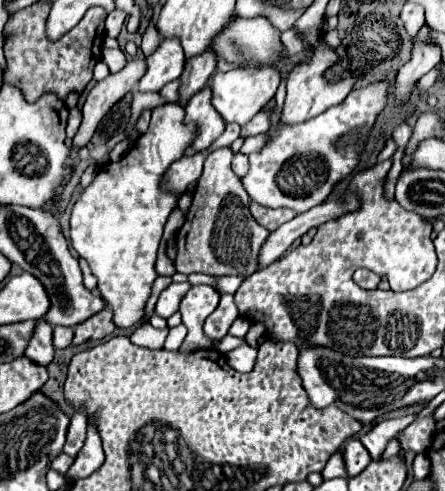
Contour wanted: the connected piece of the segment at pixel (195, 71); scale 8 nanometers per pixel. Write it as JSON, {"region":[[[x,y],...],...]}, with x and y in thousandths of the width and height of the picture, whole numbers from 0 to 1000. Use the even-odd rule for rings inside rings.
{"region":[[[465,98],[456,110],[443,110],[434,118],[420,122],[416,130],[416,147],[407,151],[407,212],[420,208],[425,196],[434,196],[438,187],[447,187],[447,179],[456,179],[470,163],[470,155],[483,147],[483,126],[488,126],[488,110]]]}

